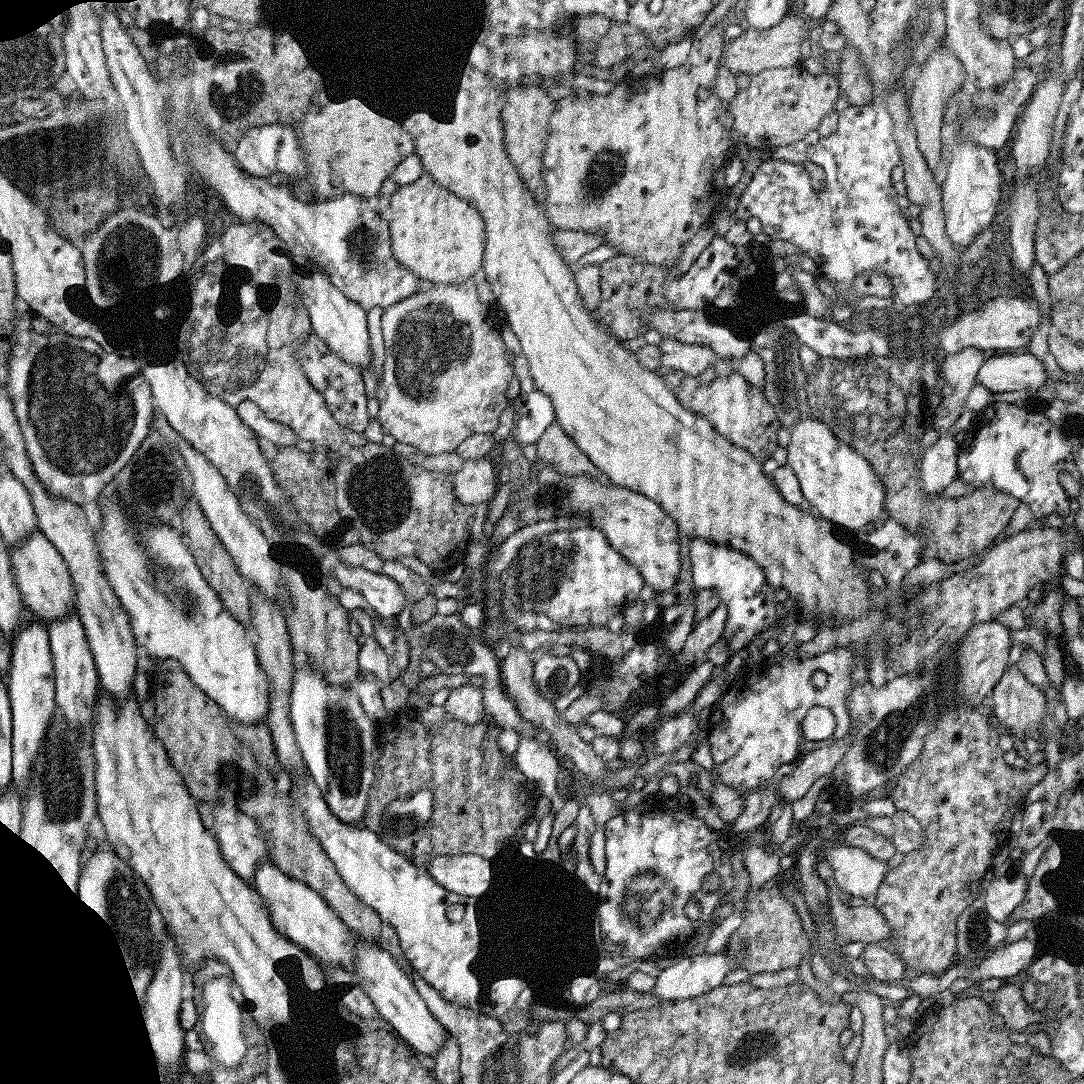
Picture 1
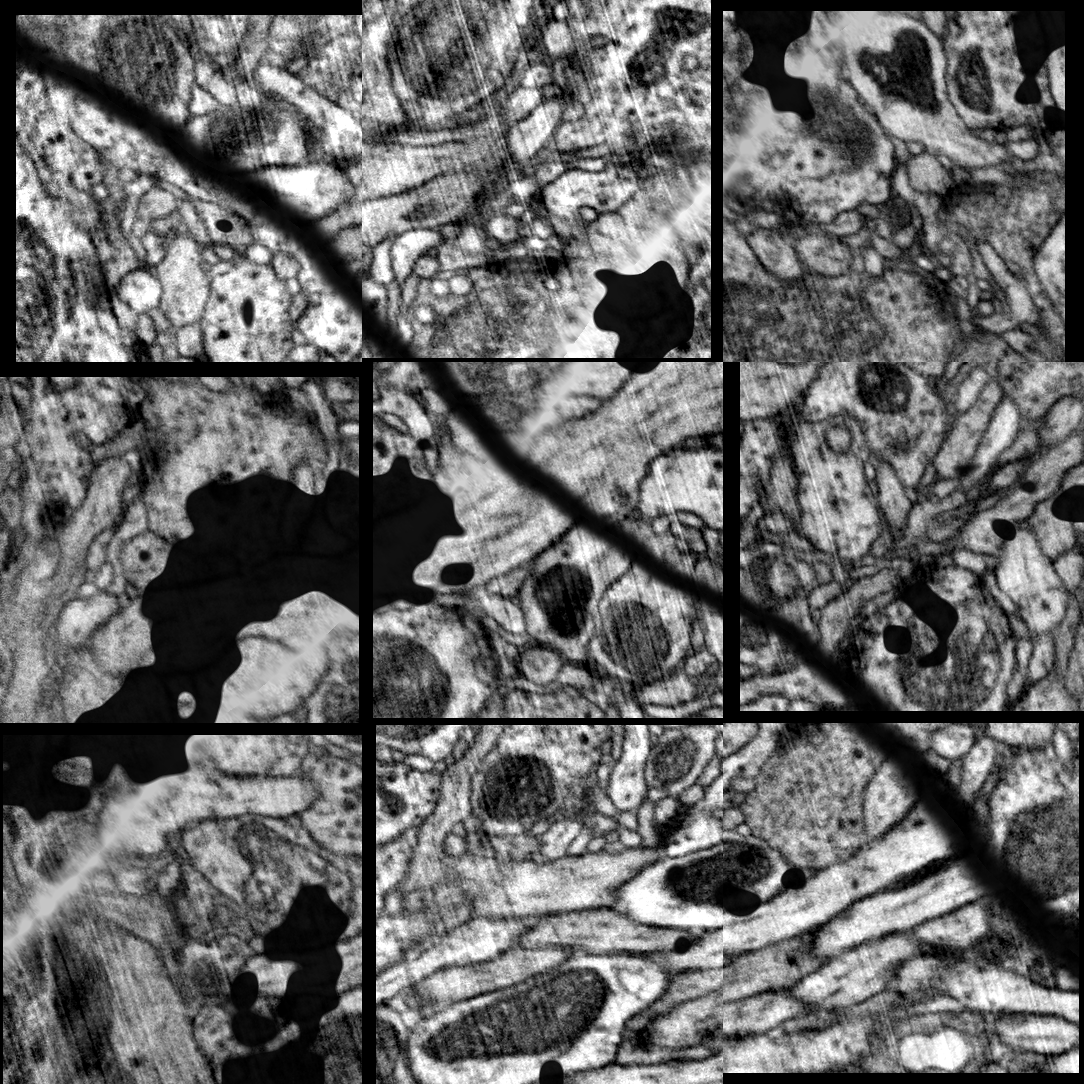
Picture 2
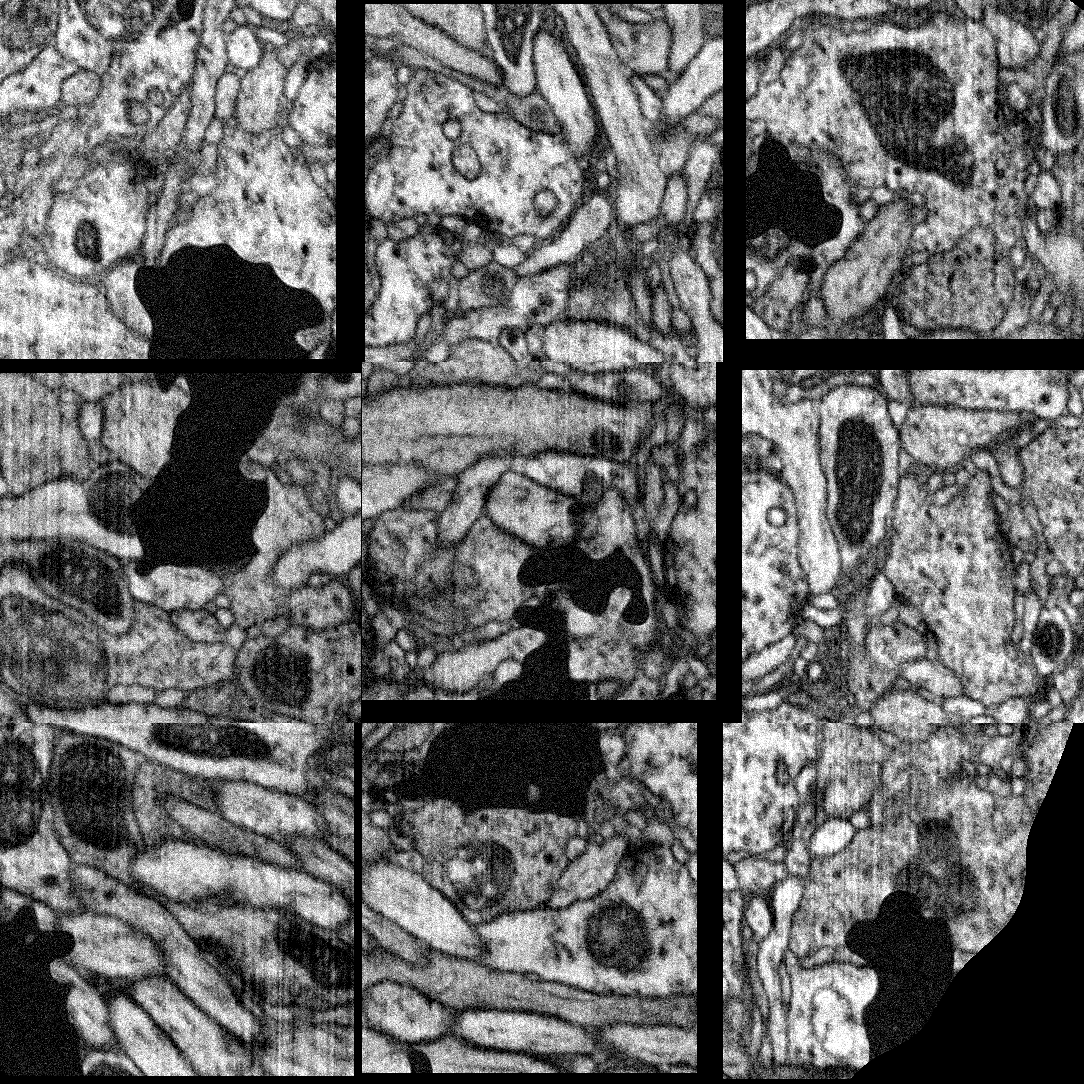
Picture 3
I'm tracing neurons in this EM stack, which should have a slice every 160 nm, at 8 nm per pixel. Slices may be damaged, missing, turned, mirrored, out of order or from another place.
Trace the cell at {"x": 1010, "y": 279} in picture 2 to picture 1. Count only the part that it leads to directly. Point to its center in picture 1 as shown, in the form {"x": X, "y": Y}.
{"x": 1004, "y": 893}

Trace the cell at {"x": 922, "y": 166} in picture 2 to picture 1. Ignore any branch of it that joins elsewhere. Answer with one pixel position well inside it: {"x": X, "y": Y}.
{"x": 1070, "y": 772}

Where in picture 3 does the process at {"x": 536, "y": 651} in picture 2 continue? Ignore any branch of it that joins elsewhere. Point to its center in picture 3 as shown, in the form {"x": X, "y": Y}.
{"x": 329, "y": 609}

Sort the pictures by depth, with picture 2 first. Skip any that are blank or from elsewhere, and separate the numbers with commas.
2, 1, 3

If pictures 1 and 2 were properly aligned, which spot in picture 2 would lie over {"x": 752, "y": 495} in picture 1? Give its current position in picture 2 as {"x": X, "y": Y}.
{"x": 584, "y": 451}

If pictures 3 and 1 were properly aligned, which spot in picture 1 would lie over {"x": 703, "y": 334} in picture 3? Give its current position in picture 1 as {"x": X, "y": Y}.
{"x": 915, "y": 501}

